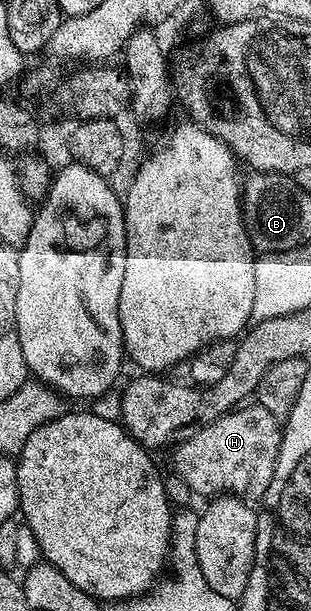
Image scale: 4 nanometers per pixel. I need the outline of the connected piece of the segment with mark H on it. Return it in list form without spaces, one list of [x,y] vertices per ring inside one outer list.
[[[243,404],[212,424],[205,425],[194,437],[181,442],[173,450],[174,469],[192,492],[199,493],[205,499],[219,495],[261,499],[266,496],[276,471],[282,446],[282,430],[280,422],[268,415],[262,405]]]

